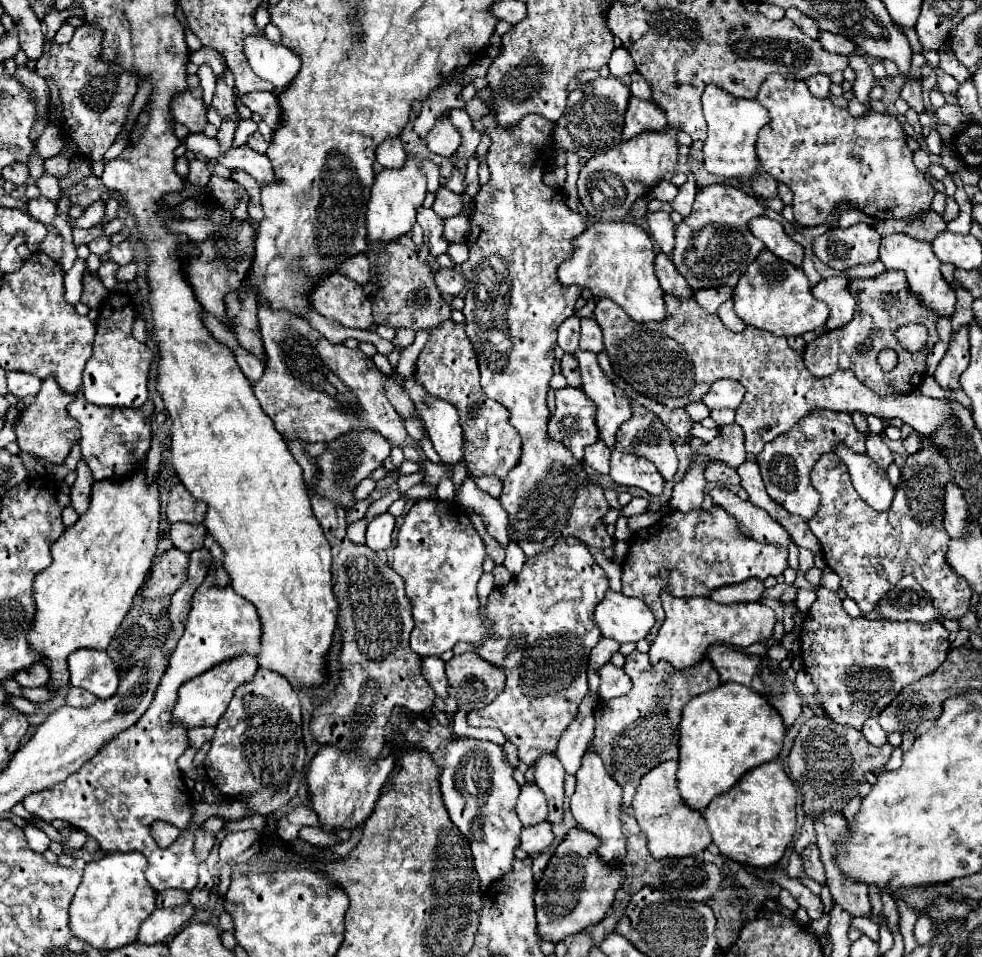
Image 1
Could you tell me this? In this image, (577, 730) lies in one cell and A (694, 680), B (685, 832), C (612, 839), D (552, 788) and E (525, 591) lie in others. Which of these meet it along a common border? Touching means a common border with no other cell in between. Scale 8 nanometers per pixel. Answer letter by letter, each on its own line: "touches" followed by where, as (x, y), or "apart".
A: touches (594, 723)
B: apart
C: touches (581, 761)
D: touches (560, 762)
E: touches (570, 723)

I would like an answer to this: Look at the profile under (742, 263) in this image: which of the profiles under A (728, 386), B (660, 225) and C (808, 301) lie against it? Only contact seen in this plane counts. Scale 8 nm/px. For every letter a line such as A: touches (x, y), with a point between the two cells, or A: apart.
A: apart
B: touches (674, 240)
C: touches (748, 266)

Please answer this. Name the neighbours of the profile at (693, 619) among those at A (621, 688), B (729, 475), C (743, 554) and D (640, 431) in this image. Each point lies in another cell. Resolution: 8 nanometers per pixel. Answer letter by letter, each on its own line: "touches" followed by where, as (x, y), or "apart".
A: apart
B: apart
C: touches (678, 595)
D: apart

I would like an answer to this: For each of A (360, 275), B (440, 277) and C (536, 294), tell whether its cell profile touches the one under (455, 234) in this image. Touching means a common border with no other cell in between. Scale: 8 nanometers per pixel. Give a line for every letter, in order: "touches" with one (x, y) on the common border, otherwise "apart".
A: apart
B: apart
C: touches (469, 229)

